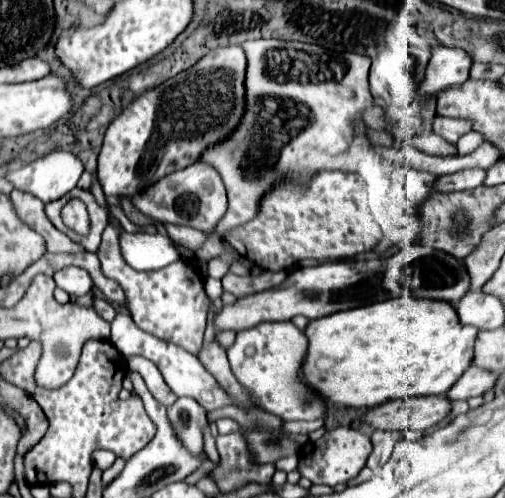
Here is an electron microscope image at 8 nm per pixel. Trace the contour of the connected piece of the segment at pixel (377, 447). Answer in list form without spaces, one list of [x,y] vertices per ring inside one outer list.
[[[375,430],[371,434],[371,444],[373,444],[373,452],[367,460],[367,466],[369,468],[375,468],[375,466],[381,466],[389,460],[391,452],[393,452],[393,444],[403,438],[405,432],[387,432],[387,430]]]

